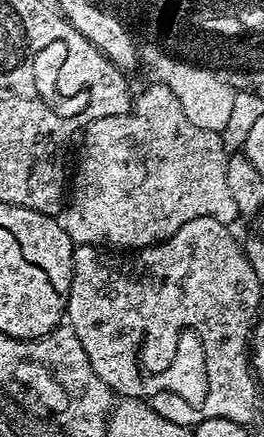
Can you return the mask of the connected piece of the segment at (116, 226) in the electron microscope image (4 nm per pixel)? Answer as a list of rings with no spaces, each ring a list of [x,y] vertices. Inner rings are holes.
[[[159,82],[149,83],[144,93],[132,101],[132,110],[110,118],[98,118],[82,133],[84,157],[76,168],[76,177],[70,180],[70,195],[58,217],[73,245],[95,244],[108,250],[139,250],[162,244],[171,238],[186,222],[194,218],[214,218],[232,226],[240,211],[230,198],[226,186],[226,166],[229,153],[224,151],[220,133],[202,130],[186,118],[182,102]]]

